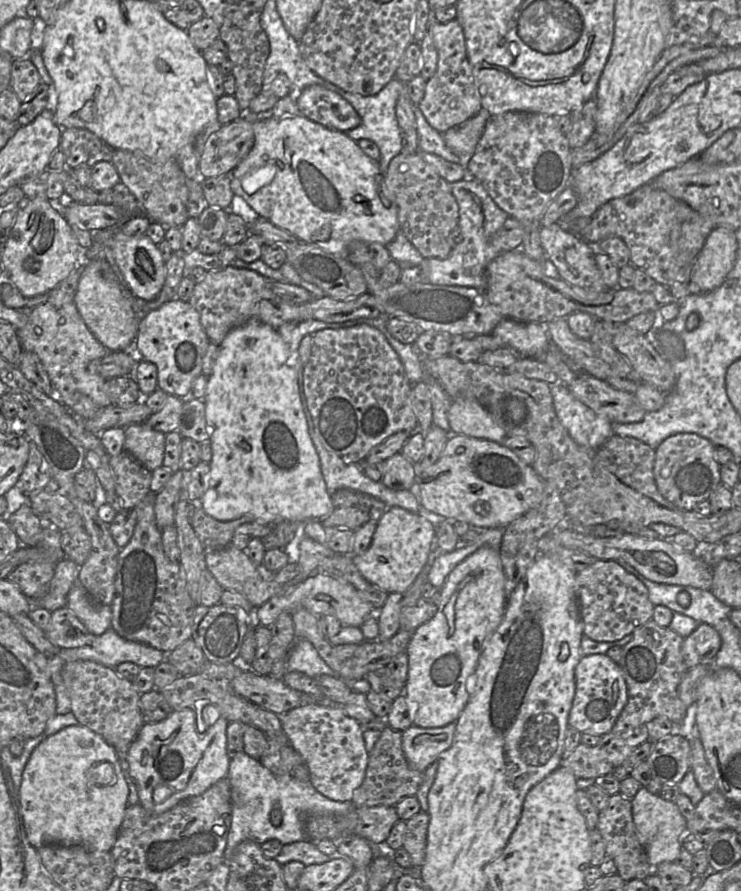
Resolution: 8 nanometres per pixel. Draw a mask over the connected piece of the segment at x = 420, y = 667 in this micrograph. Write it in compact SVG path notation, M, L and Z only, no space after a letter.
M482 546L449 573L437 613L412 632L407 647L409 669L403 695L413 725L436 728L457 721L474 690L475 671L485 643L502 622L506 604L499 550Z

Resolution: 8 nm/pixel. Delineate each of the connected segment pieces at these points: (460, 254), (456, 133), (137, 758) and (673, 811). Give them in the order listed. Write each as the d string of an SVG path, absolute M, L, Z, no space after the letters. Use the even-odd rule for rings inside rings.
M465 178L461 181L449 184L459 207L458 226L462 232L463 240L452 249L448 258L443 260L437 258L424 258L419 268L423 274L424 281L430 284L472 287L479 290L485 290L487 287L486 268L493 259L501 254L501 252L498 252L493 248L490 240L493 234L503 226L506 219L509 218L509 215L498 207L479 181L473 178ZM466 269L470 270L469 274L465 273Z
M481 109L464 123L442 133L446 146L459 156L472 156L490 116L487 110Z
M203 708L173 710L162 721L144 723L128 748L126 760L130 776L137 786L139 803L154 815L201 795L227 777L231 759L227 754L226 730L230 722L220 716L205 732L200 733L196 728L196 716L201 715Z
M642 786L632 798L632 818L639 842L653 868L660 863L674 862L677 859L682 848L682 836L687 831L687 821L675 803L650 793Z

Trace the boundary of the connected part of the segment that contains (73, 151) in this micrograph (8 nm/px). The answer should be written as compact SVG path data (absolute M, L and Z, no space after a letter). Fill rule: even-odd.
M84 128L62 129L59 148L65 155L66 169L81 164L92 167L100 161L112 162L114 152L112 147Z

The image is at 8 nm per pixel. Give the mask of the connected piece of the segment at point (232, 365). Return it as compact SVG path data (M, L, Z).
M256 319L230 330L218 346L203 403L212 451L208 485L201 497L207 515L222 522L253 516L263 523L276 518L304 523L323 520L331 514L333 504L309 435L296 372L289 365L289 349L277 330Z

